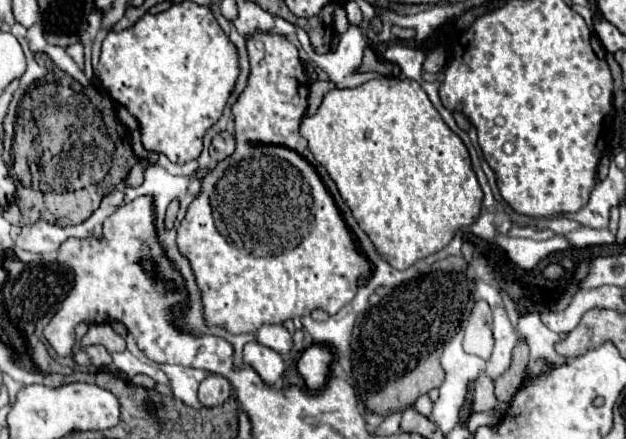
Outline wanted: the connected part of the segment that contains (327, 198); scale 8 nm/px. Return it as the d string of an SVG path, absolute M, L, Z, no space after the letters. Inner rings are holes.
M261 31L249 35L247 55L251 65L249 79L231 107L235 153L203 177L201 191L189 205L185 219L177 229L179 251L191 261L203 293L205 321L209 325L225 327L231 333L255 333L265 323L283 323L287 319L309 315L313 309L323 309L329 315L335 315L355 297L359 281L369 279L373 271L371 261L361 253L319 173L299 155L307 147L307 139L301 137L299 125L307 109L311 81L299 59L297 47L283 35ZM241 161L243 187L231 187L231 179L223 179L223 173L231 173L231 166Z

